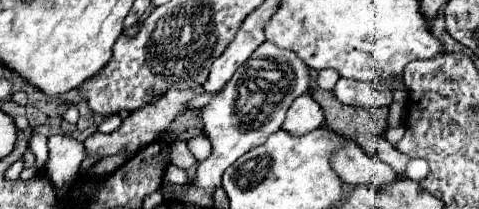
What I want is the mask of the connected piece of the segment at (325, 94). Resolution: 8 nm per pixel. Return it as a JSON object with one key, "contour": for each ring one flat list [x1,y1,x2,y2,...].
{"contour":[[317,89,311,97,321,105,325,125,341,135,351,137,367,155,375,155,375,139,387,129,387,109,365,109,343,105,333,91]]}

